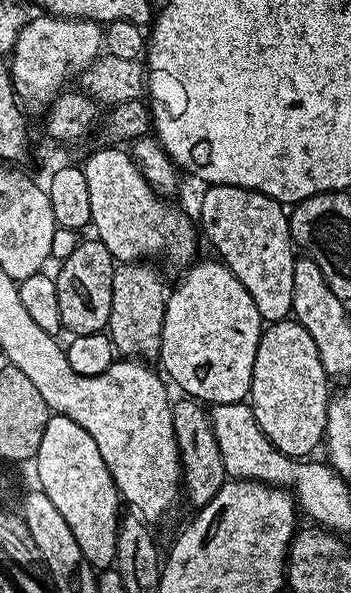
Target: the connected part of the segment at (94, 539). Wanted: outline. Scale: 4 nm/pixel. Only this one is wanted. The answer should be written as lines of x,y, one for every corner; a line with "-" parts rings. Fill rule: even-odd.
52,414
46,432
42,432
42,444
38,444
34,465
40,477
39,489
50,496
62,520
70,524
70,532
74,532
82,556
86,556
94,568
111,567
116,560
122,499
110,476
110,468
106,468
106,460
102,460
102,452
98,452
98,444
94,444
90,432
66,416

